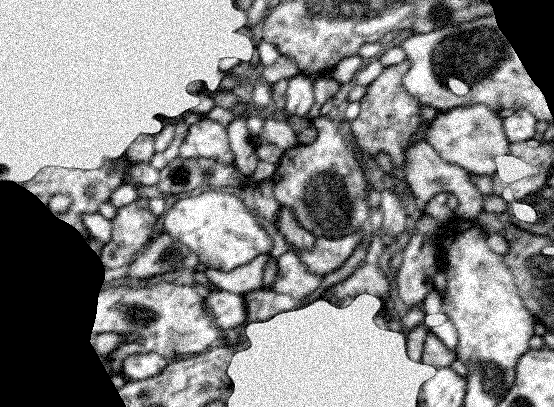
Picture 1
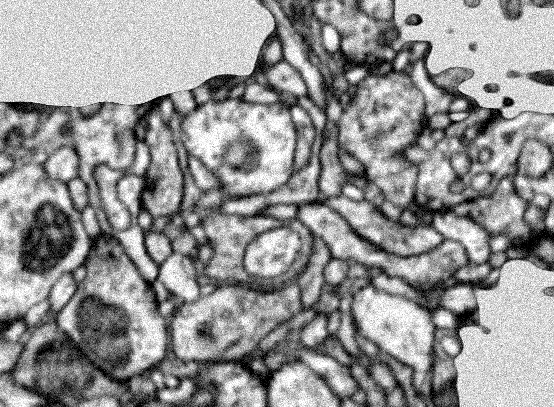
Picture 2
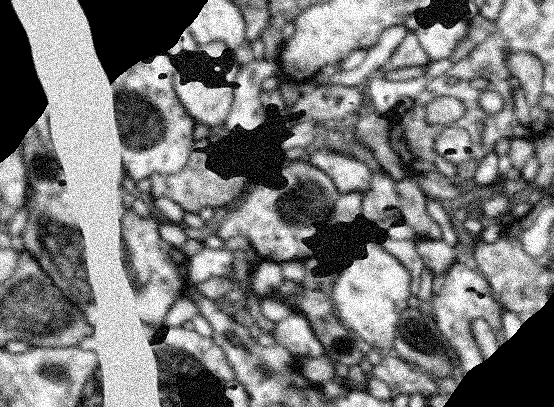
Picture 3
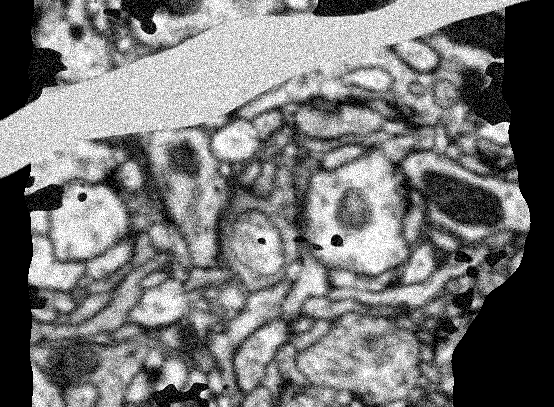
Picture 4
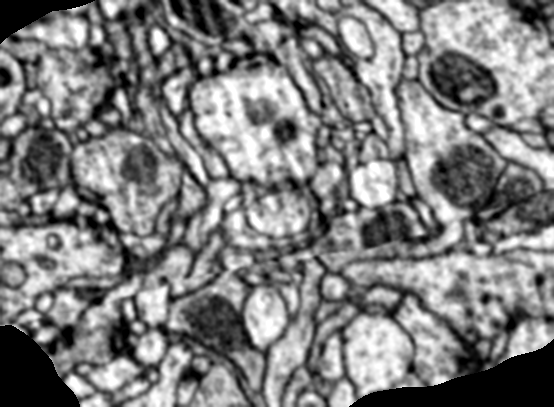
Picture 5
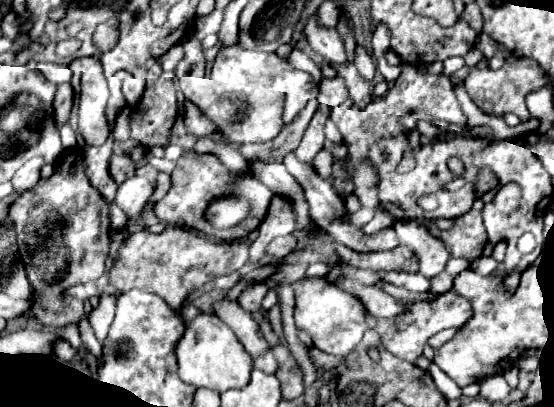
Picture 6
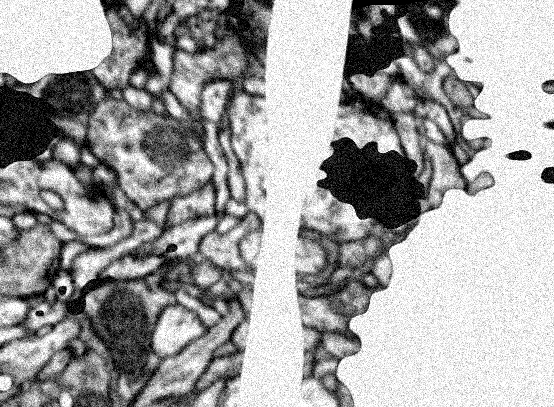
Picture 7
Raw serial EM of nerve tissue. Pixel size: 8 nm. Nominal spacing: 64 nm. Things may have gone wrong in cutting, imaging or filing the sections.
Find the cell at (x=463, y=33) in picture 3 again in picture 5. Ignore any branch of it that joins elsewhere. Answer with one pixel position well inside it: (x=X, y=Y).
(x=152, y=299)

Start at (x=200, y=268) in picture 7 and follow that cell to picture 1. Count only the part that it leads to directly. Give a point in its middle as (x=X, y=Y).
(x=390, y=205)

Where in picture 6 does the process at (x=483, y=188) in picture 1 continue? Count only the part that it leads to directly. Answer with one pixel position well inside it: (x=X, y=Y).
(x=266, y=363)

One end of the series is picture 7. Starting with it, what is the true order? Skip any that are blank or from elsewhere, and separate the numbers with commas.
7, 5, 4, 2, 6, 3, 1

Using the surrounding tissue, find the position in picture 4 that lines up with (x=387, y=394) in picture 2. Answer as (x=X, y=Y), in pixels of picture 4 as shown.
(x=91, y=300)

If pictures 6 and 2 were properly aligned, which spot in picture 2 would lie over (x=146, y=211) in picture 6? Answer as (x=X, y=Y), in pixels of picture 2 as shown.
(x=191, y=281)

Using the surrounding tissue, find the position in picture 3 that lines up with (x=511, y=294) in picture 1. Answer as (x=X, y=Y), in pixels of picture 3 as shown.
(x=327, y=2)

